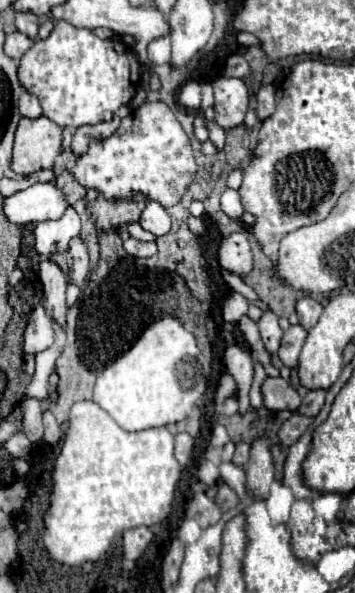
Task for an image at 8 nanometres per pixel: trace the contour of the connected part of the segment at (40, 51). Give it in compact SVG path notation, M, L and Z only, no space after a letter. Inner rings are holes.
M58 20L54 24L54 30L50 32L48 38L36 40L32 48L20 58L18 62L18 78L20 84L32 92L34 96L40 98L42 112L50 120L56 120L56 124L64 126L84 126L84 124L98 124L104 120L112 120L112 114L120 108L126 106L132 96L138 90L140 78L142 78L142 66L130 46L126 46L120 40L102 40L94 36L92 30L86 28L76 28L66 20Z

